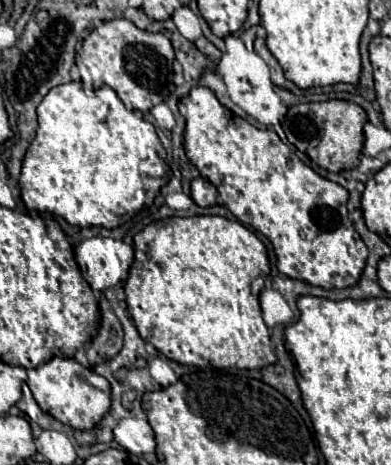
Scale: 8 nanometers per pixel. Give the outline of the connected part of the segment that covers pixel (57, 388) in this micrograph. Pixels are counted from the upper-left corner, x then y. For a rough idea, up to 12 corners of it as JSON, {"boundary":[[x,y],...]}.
{"boundary":[[75,359],[29,369],[41,411],[79,431],[109,411],[111,393]]}

